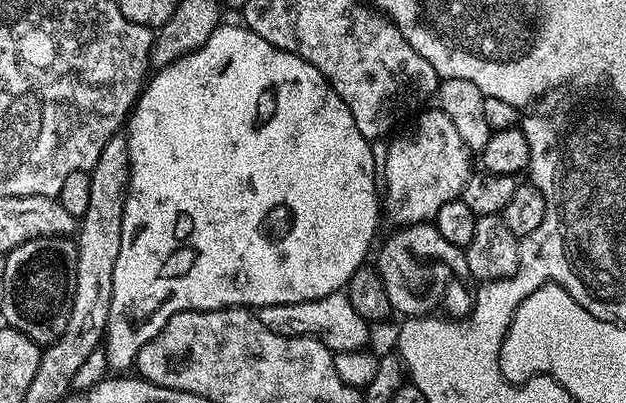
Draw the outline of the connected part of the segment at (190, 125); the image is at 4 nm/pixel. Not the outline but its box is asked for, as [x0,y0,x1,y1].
[102,25,382,373]

